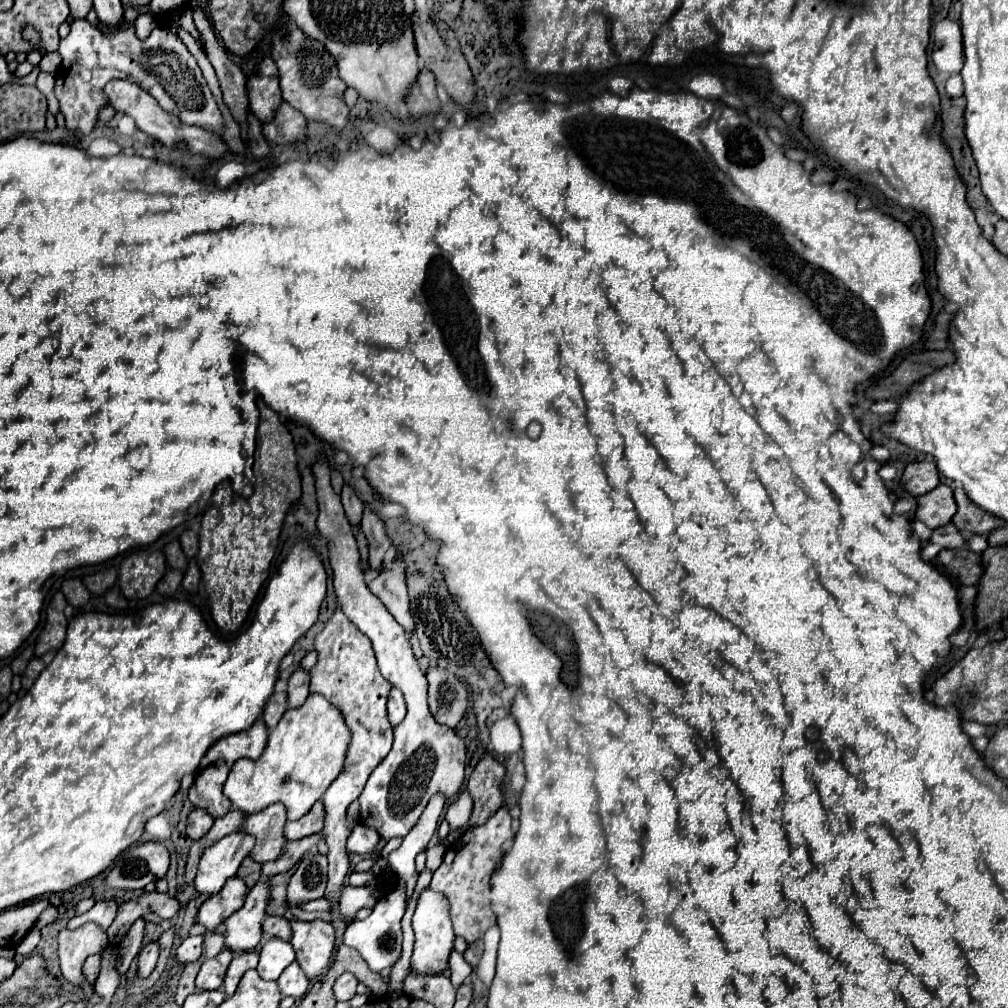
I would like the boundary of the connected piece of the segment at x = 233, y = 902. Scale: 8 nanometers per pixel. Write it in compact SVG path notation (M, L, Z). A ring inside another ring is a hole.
M238 876L228 878L224 888L202 904L196 922L204 924L206 930L216 930L228 916L232 916L232 912L240 910L246 896L248 896L248 888L244 880Z

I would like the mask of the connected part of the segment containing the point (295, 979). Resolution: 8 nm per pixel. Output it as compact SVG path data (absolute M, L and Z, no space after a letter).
M294 960L278 978L278 986L280 986L280 992L284 996L294 996L296 1000L300 1000L306 992L308 992L308 978L304 976L300 964L296 964L298 960Z

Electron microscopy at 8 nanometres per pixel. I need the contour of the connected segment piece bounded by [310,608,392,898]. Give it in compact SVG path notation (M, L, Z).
M340 608L332 614L324 630L316 636L316 652L318 652L318 664L310 670L312 674L310 692L318 692L326 696L332 704L336 704L342 710L348 728L352 730L352 742L346 754L344 770L322 796L322 802L326 806L324 834L328 844L328 862L330 862L328 886L326 886L326 898L328 898L342 888L350 872L346 841L351 829L346 818L346 808L352 800L360 796L370 772L374 770L376 764L380 764L380 760L390 752L390 746L392 746L392 726L386 716L386 700L390 696L392 684L388 684L388 680L380 676L370 640L352 622L348 622L348 618Z

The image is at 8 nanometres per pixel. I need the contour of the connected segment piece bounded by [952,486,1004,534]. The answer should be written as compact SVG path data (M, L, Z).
M960 486L954 488L954 498L958 504L958 512L954 514L952 522L960 532L964 532L964 534L988 534L994 528L1000 528L1004 524L1004 520L978 508Z

